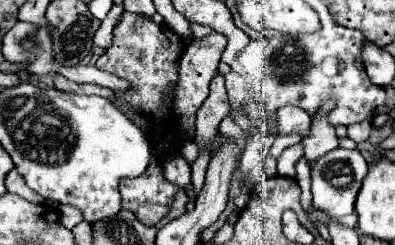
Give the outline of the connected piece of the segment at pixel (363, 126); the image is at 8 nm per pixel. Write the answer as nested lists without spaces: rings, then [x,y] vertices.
[[[362,120],[358,124],[352,124],[348,128],[348,138],[354,140],[354,142],[364,142],[368,140],[368,134],[370,134],[370,120]]]

